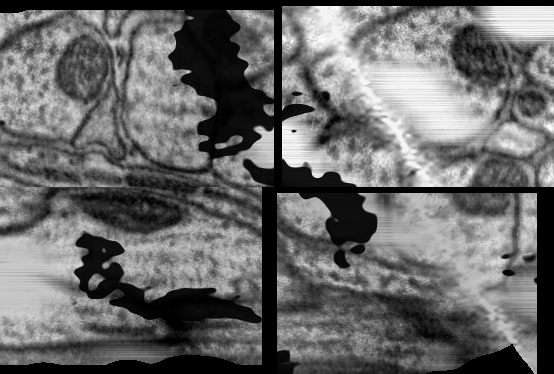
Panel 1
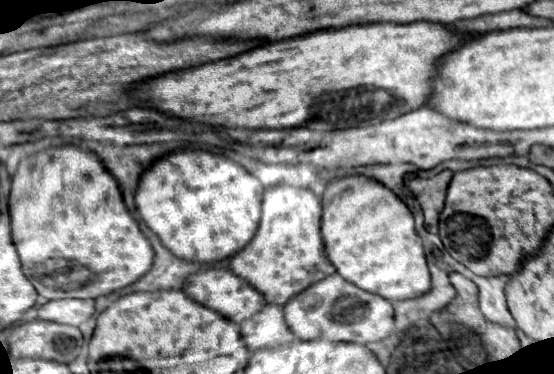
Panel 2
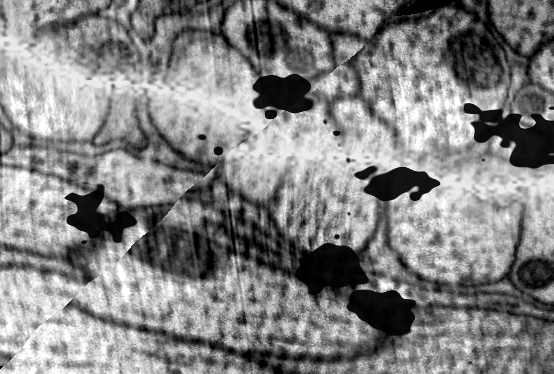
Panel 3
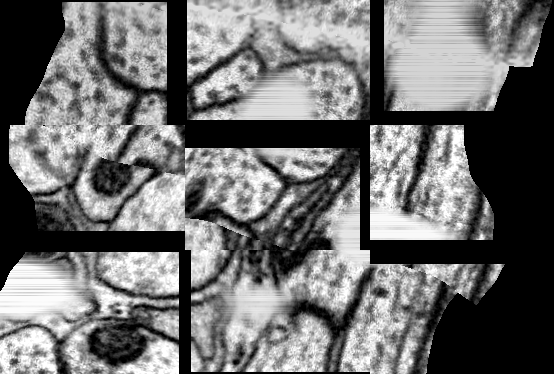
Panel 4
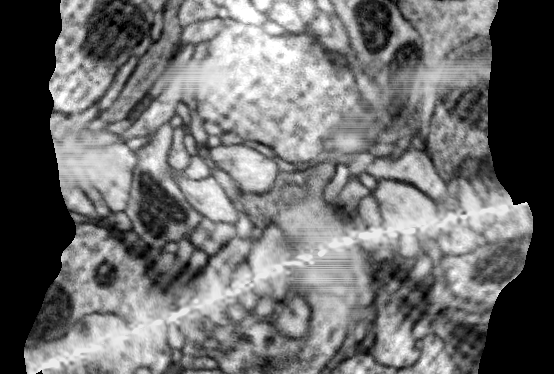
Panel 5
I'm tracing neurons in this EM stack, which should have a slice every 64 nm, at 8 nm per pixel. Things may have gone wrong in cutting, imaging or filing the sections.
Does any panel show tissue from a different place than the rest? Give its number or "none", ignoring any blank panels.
5

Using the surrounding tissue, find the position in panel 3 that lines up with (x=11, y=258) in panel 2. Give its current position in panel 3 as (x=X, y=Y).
(x=527, y=218)

